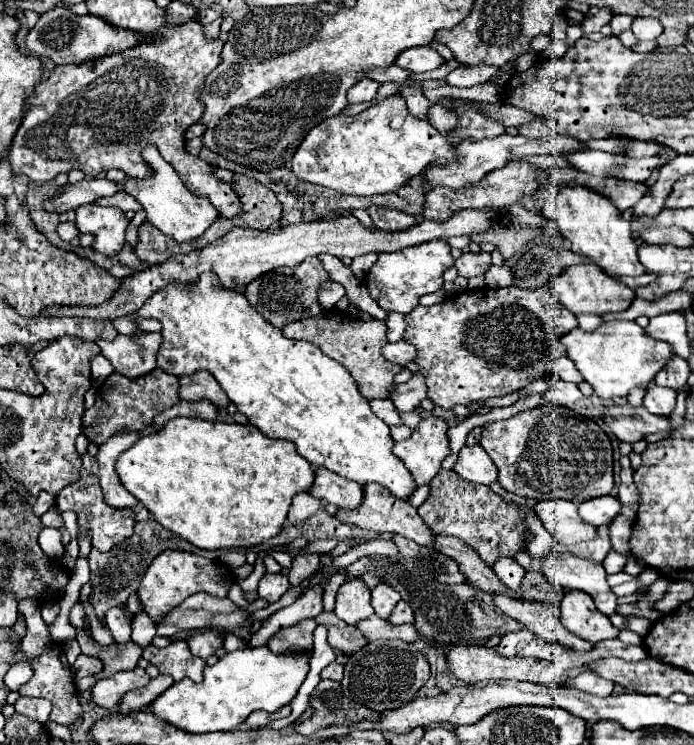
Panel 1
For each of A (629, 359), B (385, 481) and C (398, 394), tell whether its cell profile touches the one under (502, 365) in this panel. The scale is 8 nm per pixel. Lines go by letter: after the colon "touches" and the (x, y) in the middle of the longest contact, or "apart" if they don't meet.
A: touches (561, 337)
B: apart
C: touches (424, 382)

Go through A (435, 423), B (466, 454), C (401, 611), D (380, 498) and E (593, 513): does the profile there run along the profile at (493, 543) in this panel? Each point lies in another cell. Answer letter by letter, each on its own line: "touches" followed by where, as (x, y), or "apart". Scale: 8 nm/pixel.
A: touches (434, 476)
B: touches (469, 480)
C: apart
D: touches (424, 521)
E: apart

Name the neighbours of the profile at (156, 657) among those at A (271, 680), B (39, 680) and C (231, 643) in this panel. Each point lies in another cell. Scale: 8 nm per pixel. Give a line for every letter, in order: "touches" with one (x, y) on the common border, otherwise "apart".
A: touches (193, 680)
B: apart
C: apart

